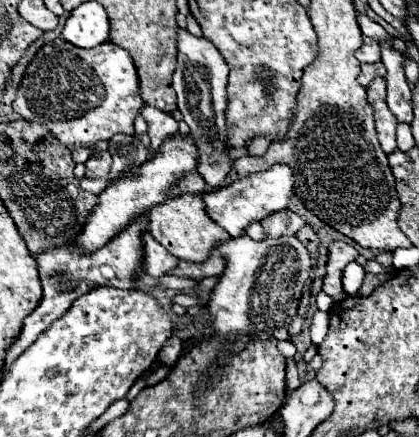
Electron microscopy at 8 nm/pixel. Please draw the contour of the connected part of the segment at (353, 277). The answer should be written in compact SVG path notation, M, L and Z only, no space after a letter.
M349 262L345 266L345 272L343 272L343 288L345 288L345 292L347 294L357 294L363 276L365 276L363 266L359 266L357 262Z

